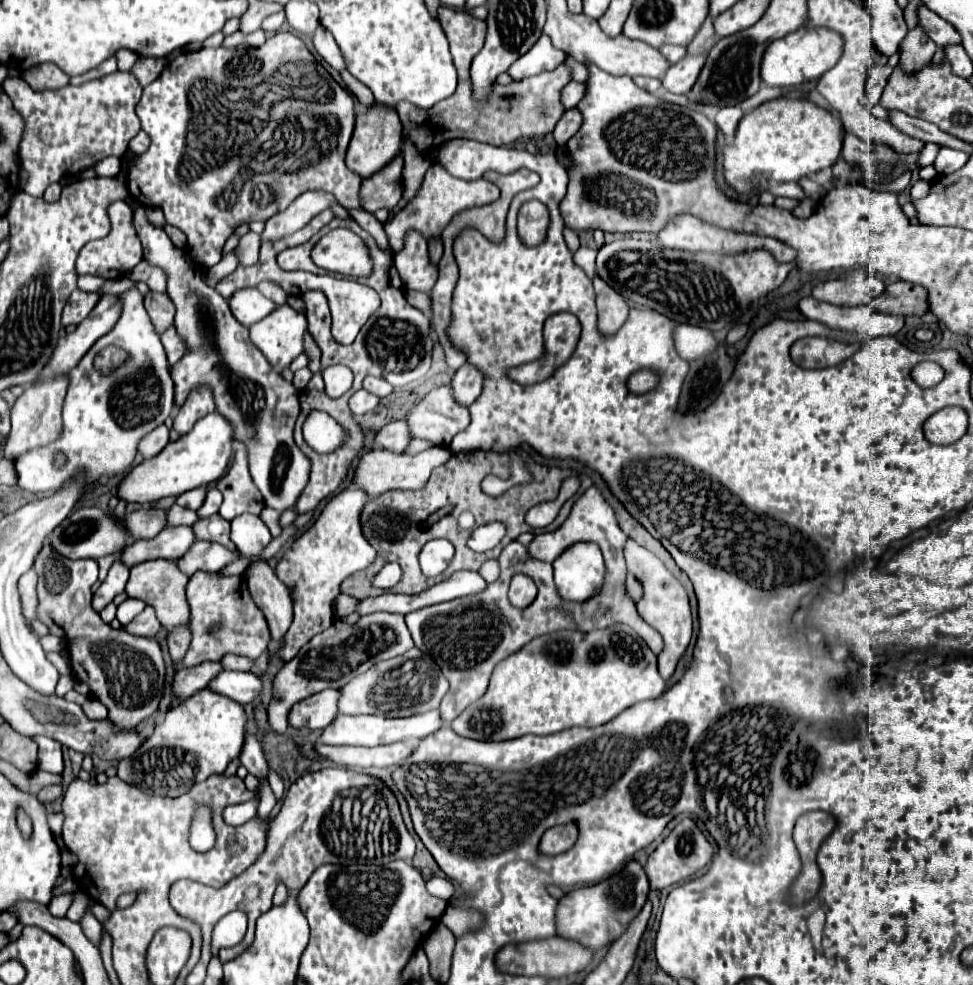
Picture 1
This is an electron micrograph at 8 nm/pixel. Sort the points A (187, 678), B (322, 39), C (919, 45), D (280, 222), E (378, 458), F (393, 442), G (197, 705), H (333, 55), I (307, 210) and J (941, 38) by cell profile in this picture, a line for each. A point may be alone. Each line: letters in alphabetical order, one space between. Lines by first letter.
A
B H
C
D I
E
F
G
J

